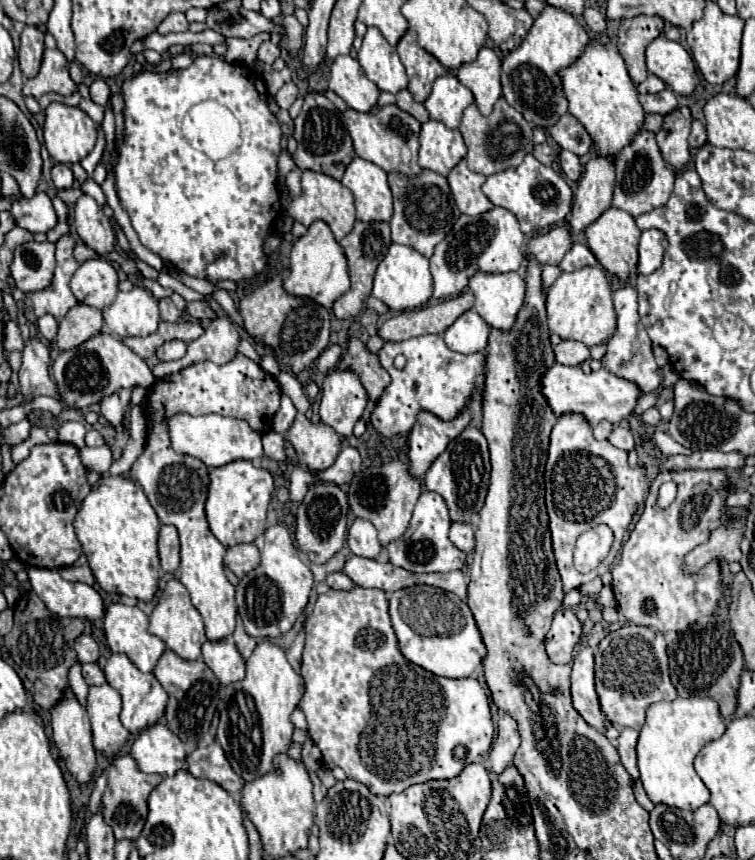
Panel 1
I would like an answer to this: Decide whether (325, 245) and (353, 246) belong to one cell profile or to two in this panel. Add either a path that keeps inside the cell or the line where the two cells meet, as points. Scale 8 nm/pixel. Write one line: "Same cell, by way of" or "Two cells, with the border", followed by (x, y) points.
Two cells, with the border (330, 310), (334, 302), (351, 288), (346, 255), (340, 243)

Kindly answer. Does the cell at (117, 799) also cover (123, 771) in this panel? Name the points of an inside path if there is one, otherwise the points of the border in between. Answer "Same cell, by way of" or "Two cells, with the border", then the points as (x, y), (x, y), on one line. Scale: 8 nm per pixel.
Same cell, by way of (117, 797)

